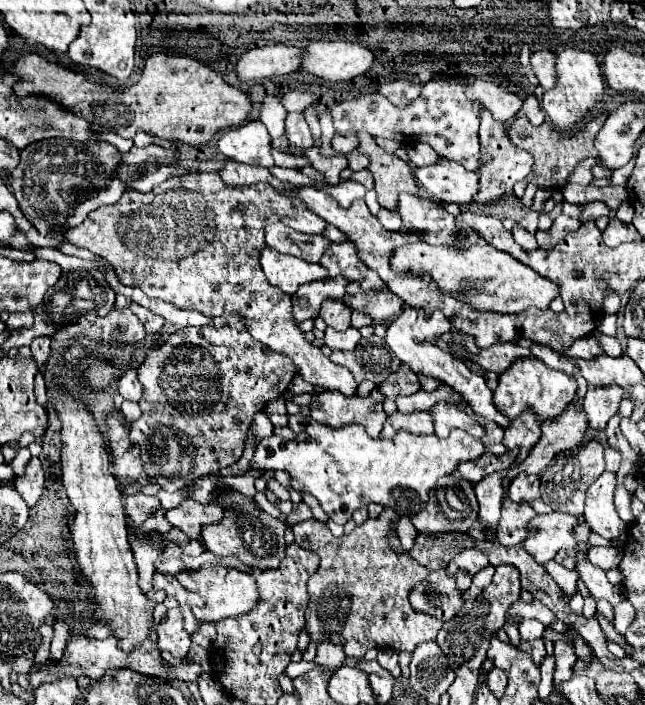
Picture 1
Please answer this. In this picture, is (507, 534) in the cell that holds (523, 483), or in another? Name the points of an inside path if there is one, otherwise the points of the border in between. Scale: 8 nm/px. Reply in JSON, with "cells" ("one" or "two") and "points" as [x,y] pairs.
{"cells":"two","points":[[506,496],[510,498],[512,502],[530,503]]}

